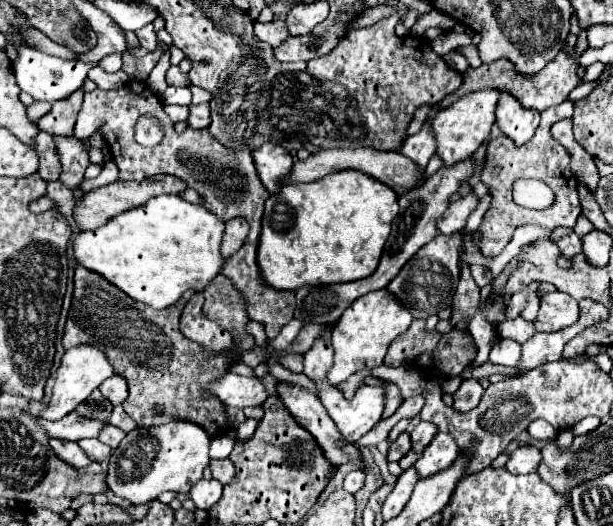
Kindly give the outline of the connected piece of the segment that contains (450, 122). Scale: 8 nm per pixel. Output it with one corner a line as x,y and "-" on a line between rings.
482,89
478,93
468,93
468,95
460,97
456,103
442,109
434,117
432,129
434,129
436,141
438,141
436,153
444,159
444,165
452,165
456,161
468,159
490,137
490,129
496,123
498,99
500,99
498,89

